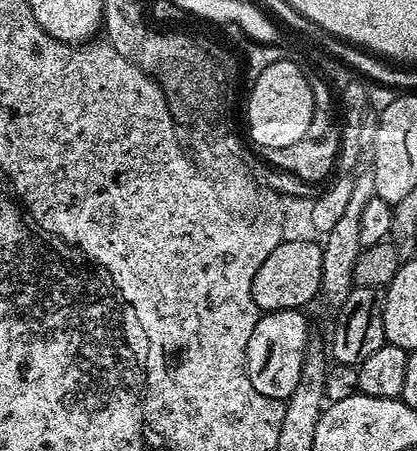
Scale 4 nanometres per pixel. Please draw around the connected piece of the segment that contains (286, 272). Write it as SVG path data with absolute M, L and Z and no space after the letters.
M295 238L280 242L269 256L265 256L265 264L257 268L257 276L253 278L253 300L260 311L298 310L306 307L306 302L320 297L322 284L323 247L319 242L302 242Z

